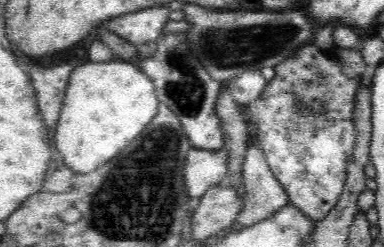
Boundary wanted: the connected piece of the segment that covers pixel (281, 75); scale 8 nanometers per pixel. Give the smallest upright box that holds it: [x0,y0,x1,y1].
[249,42,363,222]

